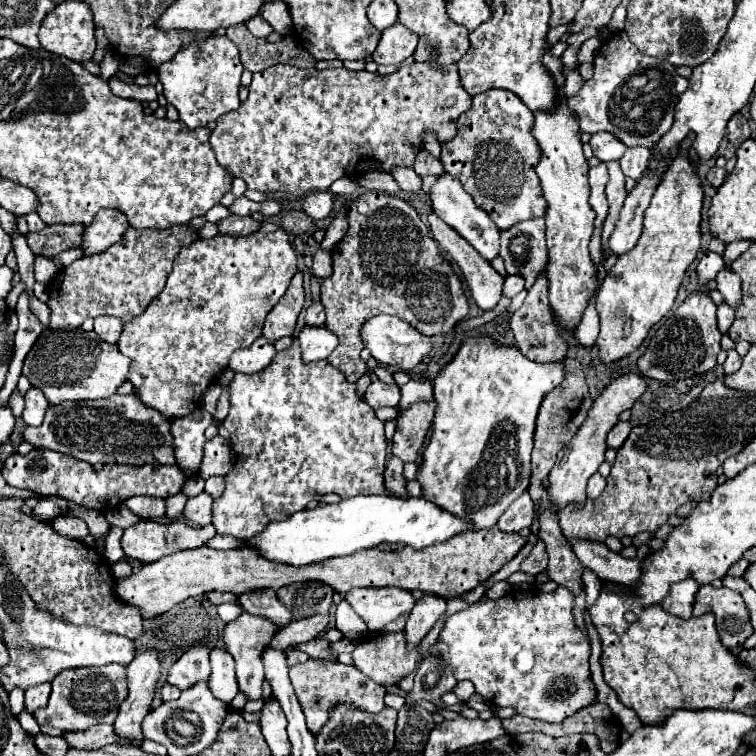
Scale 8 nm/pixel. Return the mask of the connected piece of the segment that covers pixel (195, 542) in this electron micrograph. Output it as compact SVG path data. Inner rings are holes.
M146 520L140 524L132 524L130 528L124 530L122 536L122 550L128 558L134 558L142 564L150 564L160 560L162 556L168 556L172 552L186 550L186 548L198 548L200 544L208 542L210 538L216 536L216 530L212 528L212 524L204 526L204 528L192 528L183 521L170 522L170 524L158 524L154 520Z

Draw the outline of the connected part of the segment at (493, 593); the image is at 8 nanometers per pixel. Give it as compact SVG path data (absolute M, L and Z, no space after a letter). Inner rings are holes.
M499 581L487 590L485 595L490 600L496 600L509 594L511 590L511 586L506 581Z

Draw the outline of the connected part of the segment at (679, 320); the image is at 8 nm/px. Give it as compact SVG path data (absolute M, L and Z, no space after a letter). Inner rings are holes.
M690 292L678 310L656 326L644 354L638 358L638 370L644 376L662 382L704 374L716 366L720 338L722 332L716 322L716 304L706 292Z

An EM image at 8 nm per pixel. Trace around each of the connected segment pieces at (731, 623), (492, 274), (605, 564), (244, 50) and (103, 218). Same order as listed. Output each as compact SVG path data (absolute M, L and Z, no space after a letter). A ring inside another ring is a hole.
M704 584L696 592L694 616L706 614L706 612L714 612L716 630L722 644L732 654L738 654L742 650L744 640L754 632L750 626L750 616L742 596L724 586L714 588L710 584Z
M430 214L430 232L438 240L438 244L450 254L450 258L456 262L456 266L462 270L462 276L470 288L470 294L474 302L482 310L490 310L498 304L502 298L502 286L504 276L500 276L488 260L480 258L476 250L466 244L448 224L444 224L438 216Z
M576 544L572 546L574 554L582 560L586 568L590 568L600 580L624 584L624 586L638 586L642 576L642 564L646 558L624 558L618 552L606 548L606 544Z
M230 26L226 36L238 46L240 60L246 70L258 72L274 64L292 64L298 68L314 68L316 60L292 38L284 38L278 44L270 44L264 38L256 38L246 26Z
M114 208L100 210L96 220L90 226L84 226L84 240L82 248L86 254L100 254L108 250L112 244L120 242L124 232L128 230L126 214L120 214Z

